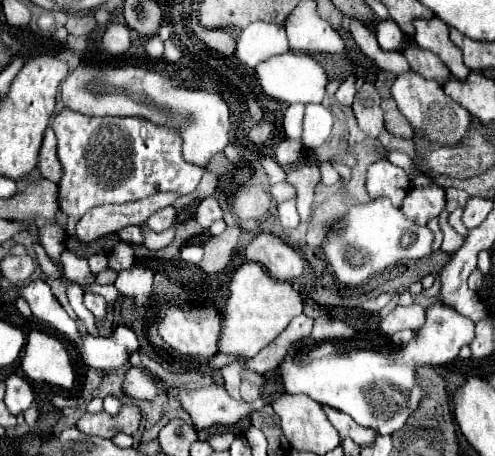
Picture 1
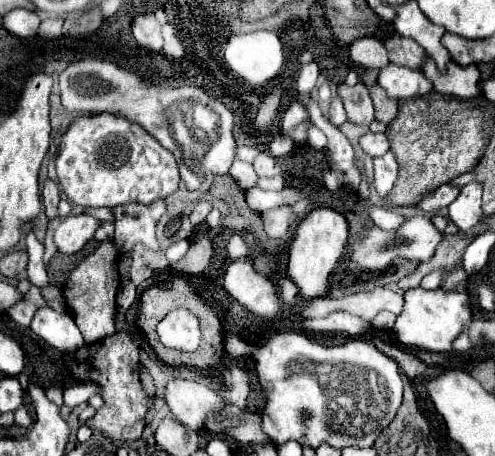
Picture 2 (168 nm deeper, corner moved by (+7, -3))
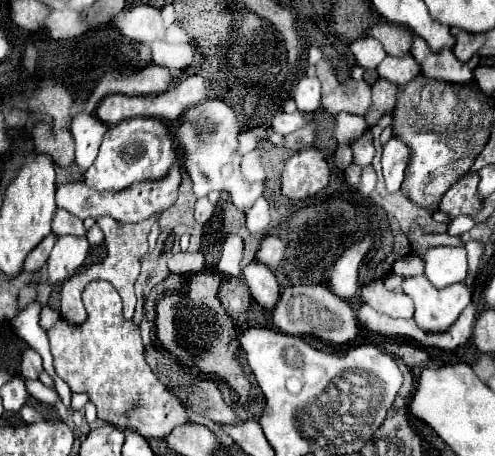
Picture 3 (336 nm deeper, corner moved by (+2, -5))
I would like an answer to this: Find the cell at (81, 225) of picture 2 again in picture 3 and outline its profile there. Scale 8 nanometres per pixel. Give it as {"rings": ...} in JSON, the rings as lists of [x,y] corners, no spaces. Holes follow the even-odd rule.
{"rings":[[[70,235],[58,237],[48,259],[48,283],[54,287],[70,279],[84,265],[88,249],[86,239],[70,239]]]}

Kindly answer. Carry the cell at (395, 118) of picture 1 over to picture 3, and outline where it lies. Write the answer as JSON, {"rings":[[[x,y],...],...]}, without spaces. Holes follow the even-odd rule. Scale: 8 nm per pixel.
{"rings":[[[378,79],[372,85],[372,105],[364,115],[368,127],[374,127],[382,115],[392,113],[394,105],[396,105],[396,91],[398,91],[398,87],[386,79]]]}

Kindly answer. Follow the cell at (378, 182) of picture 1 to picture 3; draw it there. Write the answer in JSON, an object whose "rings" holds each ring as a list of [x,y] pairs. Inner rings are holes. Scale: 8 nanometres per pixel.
{"rings":[[[392,137],[384,145],[382,173],[384,173],[384,181],[386,181],[388,191],[394,193],[400,189],[400,185],[404,181],[404,169],[408,165],[408,159],[410,159],[410,149],[398,137]]]}

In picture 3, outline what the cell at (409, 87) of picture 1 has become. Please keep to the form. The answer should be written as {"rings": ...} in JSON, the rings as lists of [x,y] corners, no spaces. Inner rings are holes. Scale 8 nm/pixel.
{"rings":[[[404,53],[404,55],[398,55],[398,57],[386,55],[376,71],[380,73],[380,77],[384,77],[390,83],[400,87],[400,85],[410,83],[420,73],[420,67],[418,67],[418,63],[412,55]]]}

